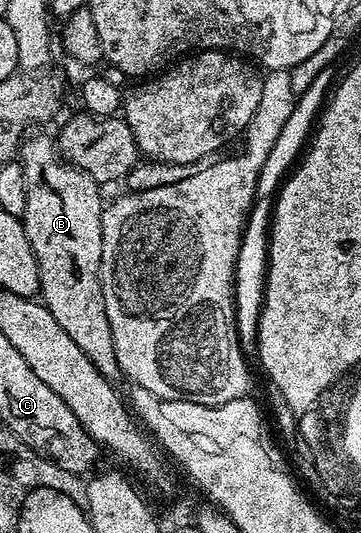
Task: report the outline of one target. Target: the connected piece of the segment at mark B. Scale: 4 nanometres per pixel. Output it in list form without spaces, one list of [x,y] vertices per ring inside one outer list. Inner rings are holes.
[[[35,135],[24,138],[21,143],[21,162],[25,173],[25,209],[22,213],[23,228],[29,237],[33,257],[37,257],[39,270],[39,295],[41,302],[53,313],[57,325],[73,337],[73,341],[93,365],[106,378],[112,381],[120,378],[117,353],[113,349],[113,329],[105,313],[105,297],[99,270],[101,269],[101,229],[103,228],[103,209],[105,199],[99,196],[100,184],[80,167],[68,163],[59,153],[54,138],[47,135]]]

